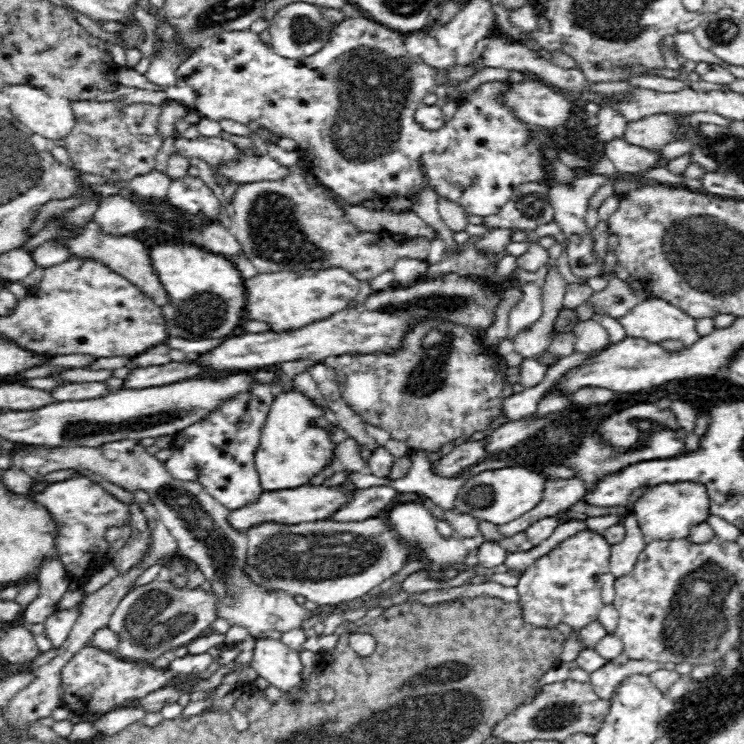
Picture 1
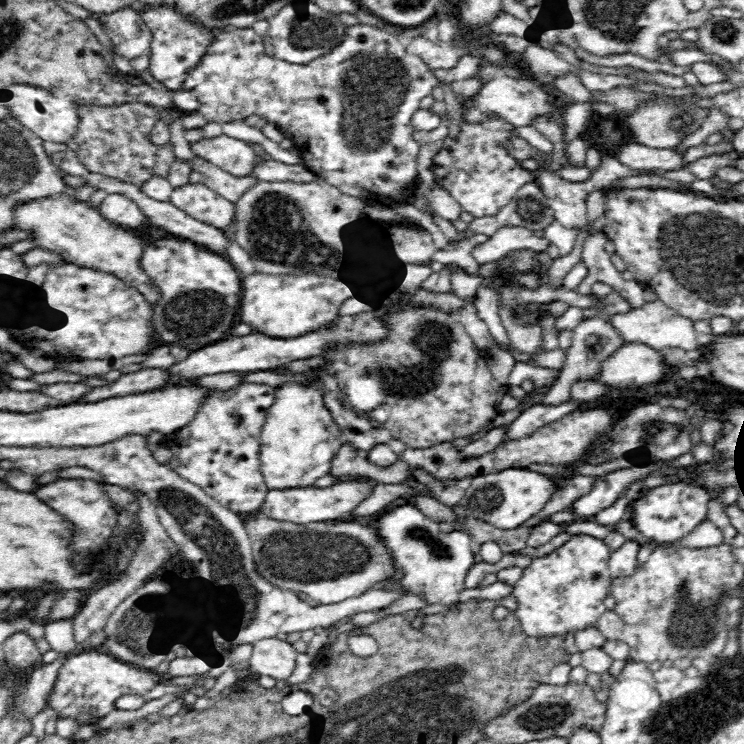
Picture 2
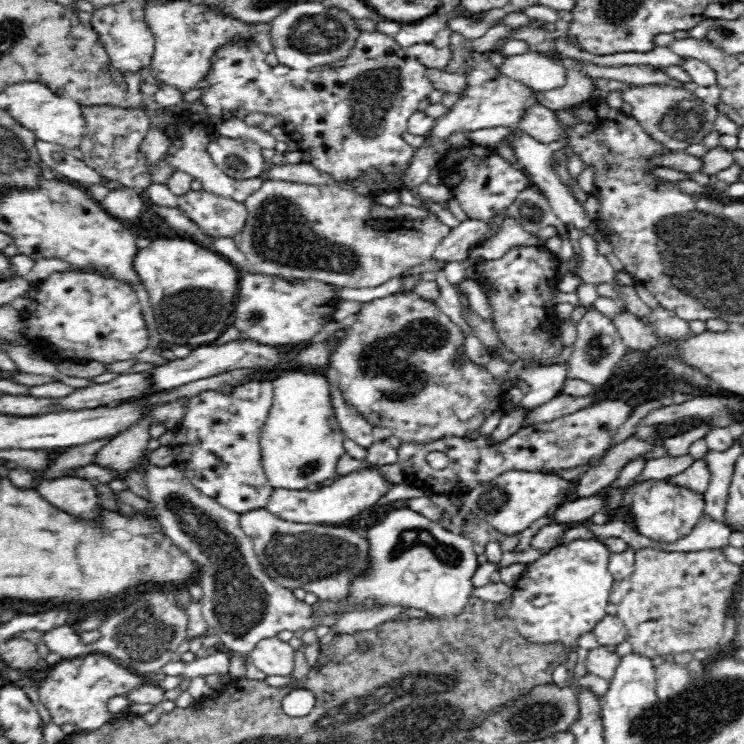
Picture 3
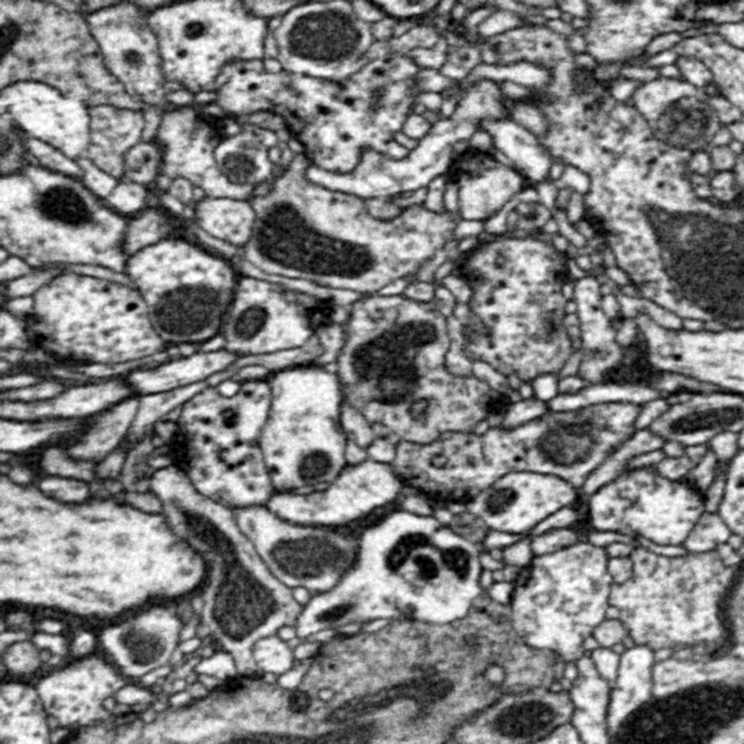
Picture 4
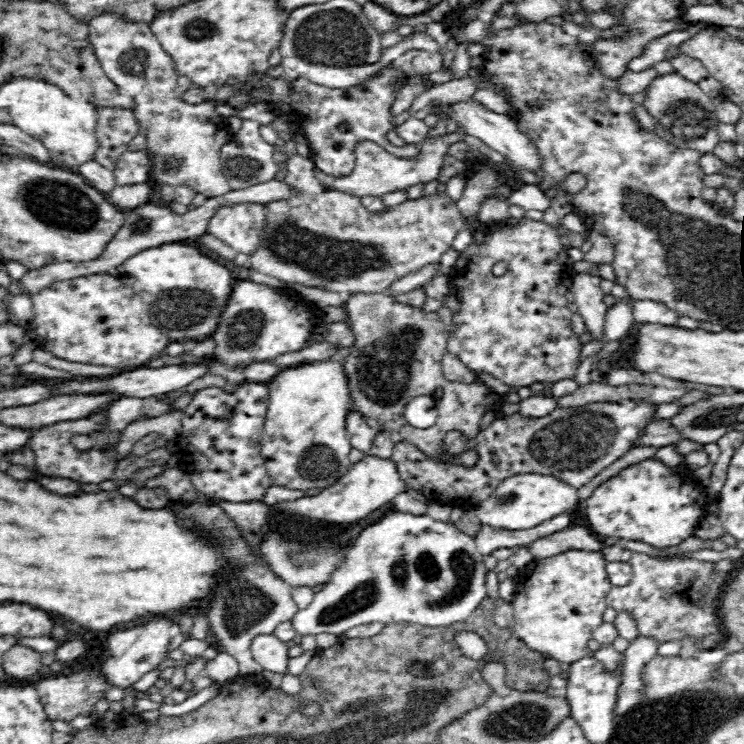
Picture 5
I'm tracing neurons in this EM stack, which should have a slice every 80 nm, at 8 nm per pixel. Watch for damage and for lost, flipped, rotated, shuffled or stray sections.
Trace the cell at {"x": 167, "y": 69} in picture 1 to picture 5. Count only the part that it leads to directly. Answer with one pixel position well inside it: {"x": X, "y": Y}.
{"x": 227, "y": 38}

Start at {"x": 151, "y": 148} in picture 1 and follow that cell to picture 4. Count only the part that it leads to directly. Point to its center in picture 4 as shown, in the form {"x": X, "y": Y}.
{"x": 115, "y": 130}

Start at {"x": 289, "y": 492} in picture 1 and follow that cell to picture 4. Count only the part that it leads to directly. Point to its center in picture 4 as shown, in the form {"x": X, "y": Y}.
{"x": 358, "y": 490}

